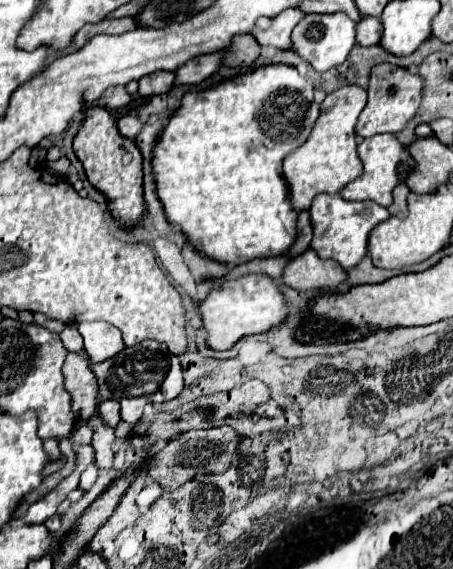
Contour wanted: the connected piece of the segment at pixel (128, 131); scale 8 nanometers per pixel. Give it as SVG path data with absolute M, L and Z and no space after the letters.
M122 116L122 118L116 122L116 128L118 128L118 132L120 132L124 138L134 140L134 138L138 136L138 132L142 130L142 122L138 120L138 116Z

